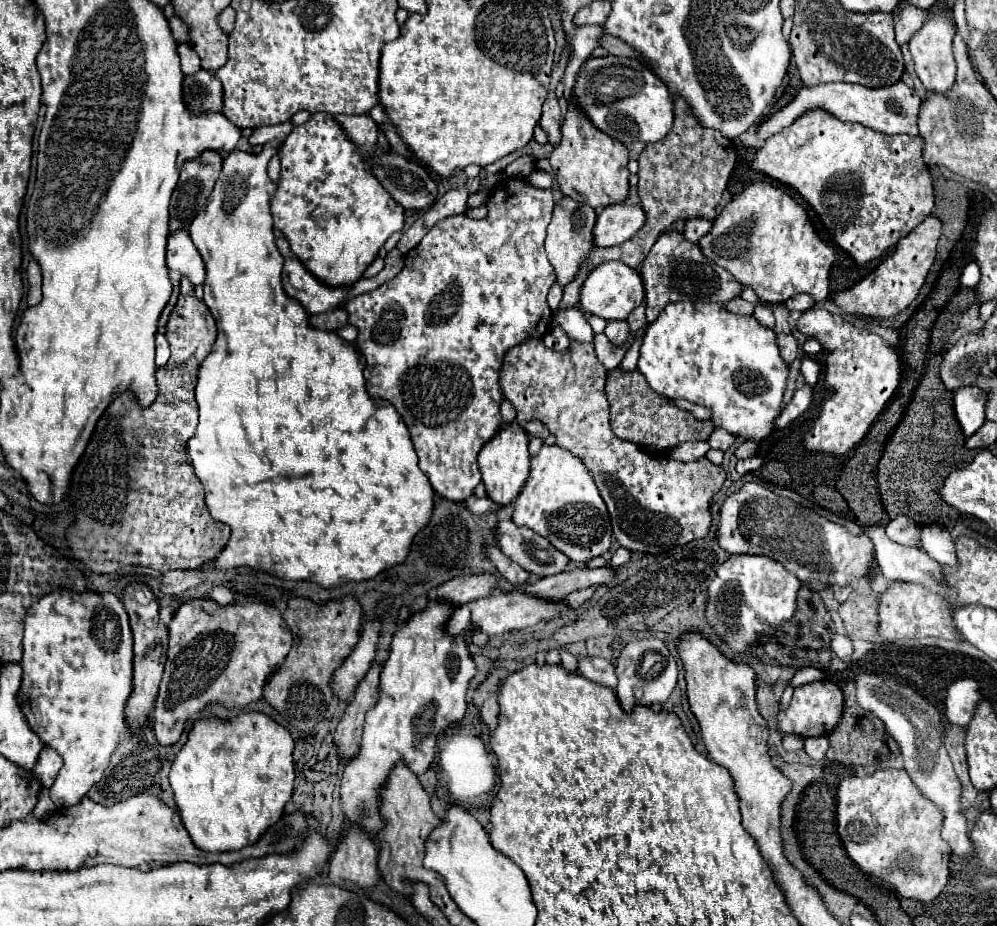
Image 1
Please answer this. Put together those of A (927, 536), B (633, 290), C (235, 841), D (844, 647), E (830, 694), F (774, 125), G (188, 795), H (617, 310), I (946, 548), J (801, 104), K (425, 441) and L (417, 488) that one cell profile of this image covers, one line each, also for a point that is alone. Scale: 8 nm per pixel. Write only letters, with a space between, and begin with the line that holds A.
A I
B H
C G
D
E
F J
K
L

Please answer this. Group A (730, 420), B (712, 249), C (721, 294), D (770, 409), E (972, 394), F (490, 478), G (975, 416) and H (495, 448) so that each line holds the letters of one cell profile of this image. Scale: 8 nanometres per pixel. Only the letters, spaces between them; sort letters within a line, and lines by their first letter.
A D
B
C
E G
F H

